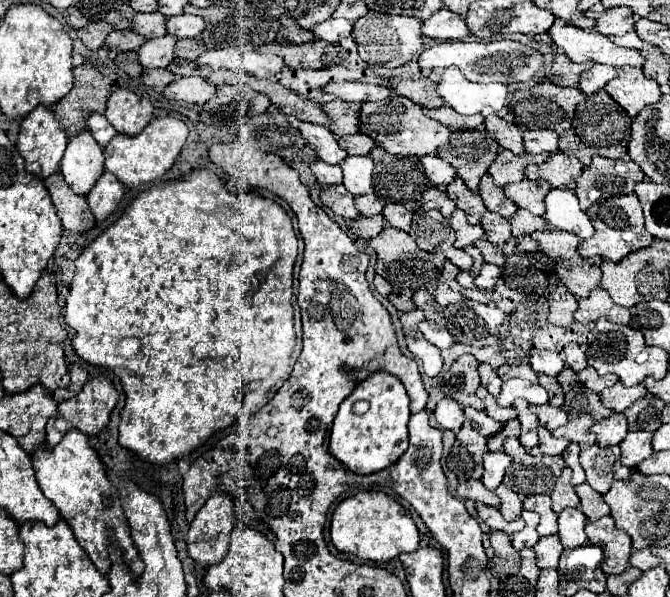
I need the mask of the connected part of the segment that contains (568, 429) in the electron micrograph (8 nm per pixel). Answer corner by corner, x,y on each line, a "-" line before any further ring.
584,414
584,416
578,416
578,418
570,418
566,426
556,428
552,434
556,438
566,438
570,442
576,442
580,446
580,450
586,450
586,448
590,448
596,442
594,432
590,432
592,424
594,424
592,416

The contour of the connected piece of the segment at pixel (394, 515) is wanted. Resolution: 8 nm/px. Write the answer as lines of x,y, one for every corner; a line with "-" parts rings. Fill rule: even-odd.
362,490
356,492
354,496
344,498
332,514
330,536
340,552
374,562
392,560
400,552
414,552
420,544
418,528
410,512
402,504
398,504
392,496
380,490

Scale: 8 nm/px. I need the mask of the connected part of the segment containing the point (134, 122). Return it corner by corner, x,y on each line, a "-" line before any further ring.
116,88
108,98
104,116
122,134
138,134
152,118
154,106
148,98
134,94
128,88

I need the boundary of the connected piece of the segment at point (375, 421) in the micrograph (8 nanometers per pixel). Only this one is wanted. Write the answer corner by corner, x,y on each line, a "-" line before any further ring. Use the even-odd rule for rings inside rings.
378,370
370,374
364,382
360,382
352,394
340,404
340,410
334,418
332,432
330,432
330,452
352,472
358,474
372,474
390,464
394,464
402,452
408,448
408,394
402,382
394,378
394,374
386,374
-
358,400
368,400
370,408
366,414
354,414
352,406

